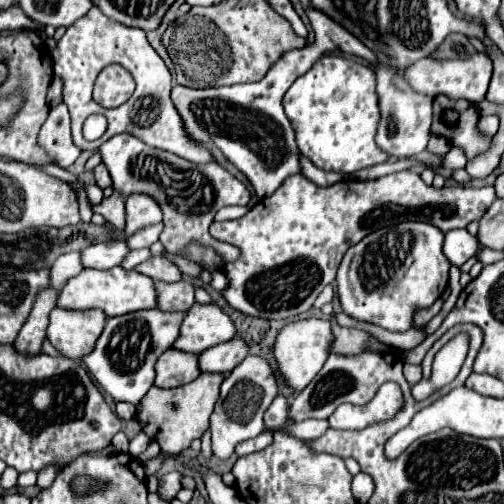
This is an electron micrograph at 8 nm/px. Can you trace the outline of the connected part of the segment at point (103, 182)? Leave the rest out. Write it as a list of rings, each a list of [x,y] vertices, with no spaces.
[[[99,164],[99,166],[95,168],[95,182],[97,182],[99,188],[113,186],[113,184],[111,184],[111,176],[109,176],[109,172],[107,172],[107,168],[105,168],[103,164]]]

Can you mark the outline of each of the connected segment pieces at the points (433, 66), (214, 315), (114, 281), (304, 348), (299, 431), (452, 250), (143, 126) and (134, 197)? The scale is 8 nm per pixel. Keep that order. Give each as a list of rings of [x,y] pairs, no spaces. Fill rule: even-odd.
[[[475,52],[467,60],[431,60],[423,58],[411,68],[403,70],[403,78],[415,88],[415,92],[423,92],[427,96],[439,96],[445,94],[447,98],[467,98],[471,102],[481,102],[485,98],[485,92],[489,88],[489,80],[493,74],[493,62],[487,54]]]
[[[195,304],[183,318],[179,338],[171,348],[201,354],[211,346],[229,342],[235,334],[235,324],[217,304]]]
[[[115,266],[111,270],[89,268],[65,284],[65,288],[59,294],[57,306],[71,308],[71,310],[101,308],[107,316],[121,316],[127,312],[157,308],[157,292],[155,292],[153,280],[149,276],[135,272],[135,270],[123,270],[121,266]]]
[[[305,318],[305,320],[297,320],[297,322],[287,322],[275,340],[275,360],[279,366],[279,372],[285,376],[285,382],[293,388],[293,390],[301,390],[303,386],[307,386],[313,376],[323,368],[327,356],[329,356],[329,348],[333,344],[333,332],[331,332],[331,324],[329,320],[323,318]]]
[[[307,419],[296,422],[291,426],[285,426],[283,430],[289,436],[295,436],[295,438],[302,438],[303,440],[313,440],[313,438],[319,438],[327,428],[329,428],[327,420]]]
[[[451,230],[445,234],[443,254],[451,266],[465,264],[471,256],[477,254],[477,250],[479,250],[477,238],[471,236],[467,230]]]
[[[91,8],[87,12],[87,16],[83,16],[83,52],[77,52],[77,56],[51,58],[51,60],[53,60],[55,76],[63,80],[63,102],[69,106],[73,142],[77,148],[93,152],[109,138],[113,138],[121,132],[129,132],[135,138],[143,140],[151,148],[167,150],[167,152],[173,152],[181,158],[201,162],[203,152],[187,140],[183,126],[181,126],[183,124],[181,116],[169,98],[169,92],[173,87],[171,72],[165,66],[165,62],[161,60],[161,56],[151,48],[151,44],[145,38],[145,32],[141,28],[123,26],[115,20],[109,20],[103,12],[99,12],[99,8]],[[107,64],[121,64],[125,70],[129,70],[129,74],[135,80],[133,96],[125,104],[121,104],[119,108],[101,108],[91,98],[93,82],[95,82],[97,74]],[[89,114],[103,114],[109,120],[107,132],[95,142],[87,142],[82,134],[83,120]]]
[[[139,192],[139,194],[131,194],[127,196],[127,228],[125,234],[131,236],[135,230],[151,226],[161,222],[161,208],[159,204],[155,204],[155,200],[151,200],[151,196]]]

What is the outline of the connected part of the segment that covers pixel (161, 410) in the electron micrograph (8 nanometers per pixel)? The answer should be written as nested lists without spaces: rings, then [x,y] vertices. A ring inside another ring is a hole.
[[[201,374],[193,382],[181,386],[181,388],[157,388],[153,386],[147,396],[141,402],[141,410],[137,414],[137,420],[141,424],[141,430],[153,440],[157,440],[157,418],[159,418],[159,444],[161,450],[167,450],[169,454],[179,454],[187,450],[193,440],[201,438],[203,432],[209,428],[209,416],[213,412],[213,406],[219,398],[219,386],[223,382],[223,374]],[[167,434],[167,436],[163,436]]]

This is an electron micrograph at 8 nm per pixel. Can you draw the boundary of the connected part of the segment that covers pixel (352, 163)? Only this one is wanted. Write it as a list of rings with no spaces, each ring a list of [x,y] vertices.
[[[323,54],[311,70],[299,76],[285,92],[283,108],[295,128],[299,150],[321,170],[353,174],[389,158],[375,144],[379,98],[375,92],[375,70],[365,64]]]

